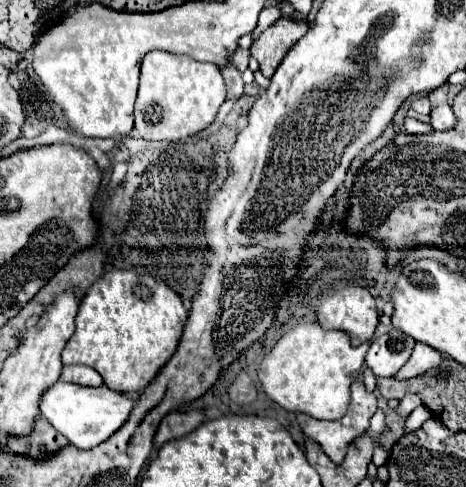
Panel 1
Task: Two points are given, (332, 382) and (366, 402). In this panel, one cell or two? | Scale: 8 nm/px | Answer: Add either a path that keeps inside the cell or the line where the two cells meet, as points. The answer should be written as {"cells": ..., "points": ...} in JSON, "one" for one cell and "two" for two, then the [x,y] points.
{"cells":"two","points":[[295,414],[299,412],[307,413],[310,417],[324,421],[342,419],[346,411],[348,411],[348,405],[350,404],[352,383],[359,378]]}

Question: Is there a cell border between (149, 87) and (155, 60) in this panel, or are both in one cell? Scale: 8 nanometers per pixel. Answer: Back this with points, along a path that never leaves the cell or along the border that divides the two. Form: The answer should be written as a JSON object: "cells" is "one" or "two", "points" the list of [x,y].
{"cells":"one","points":[[153,89]]}

